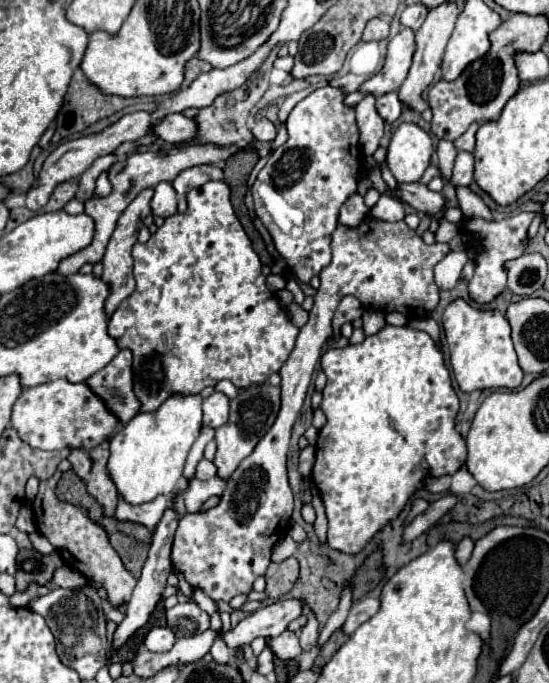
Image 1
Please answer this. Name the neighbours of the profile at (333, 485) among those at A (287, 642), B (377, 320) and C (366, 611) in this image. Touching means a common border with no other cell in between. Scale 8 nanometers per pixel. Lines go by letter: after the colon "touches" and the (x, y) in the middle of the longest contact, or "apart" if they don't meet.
A: apart
B: touches (377, 332)
C: apart

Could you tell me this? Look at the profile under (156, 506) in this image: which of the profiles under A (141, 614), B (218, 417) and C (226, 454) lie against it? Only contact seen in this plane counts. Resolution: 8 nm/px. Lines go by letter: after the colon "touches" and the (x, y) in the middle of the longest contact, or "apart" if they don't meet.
A: touches (160, 517)
B: apart
C: apart

